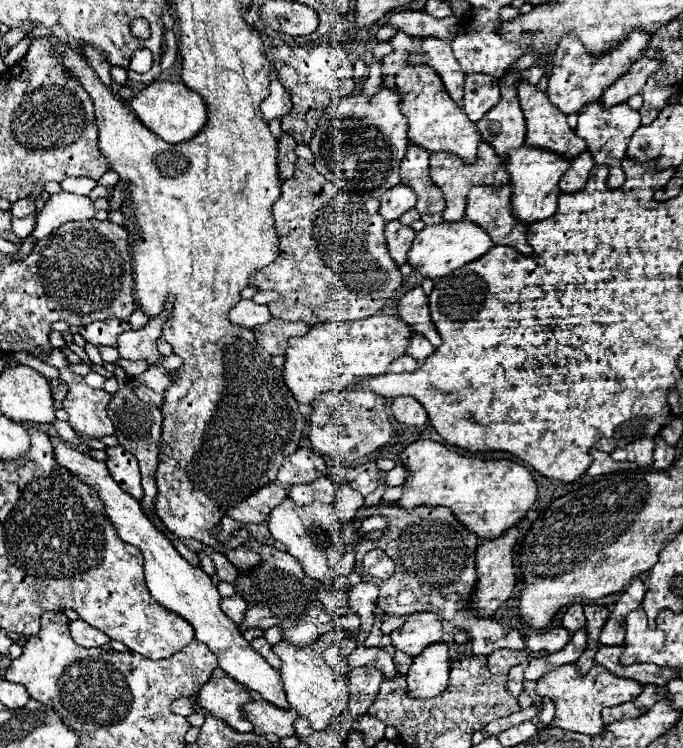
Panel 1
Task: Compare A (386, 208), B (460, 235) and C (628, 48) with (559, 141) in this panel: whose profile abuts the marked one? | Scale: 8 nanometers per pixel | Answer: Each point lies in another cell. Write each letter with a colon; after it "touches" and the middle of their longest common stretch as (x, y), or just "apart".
A: apart
B: apart
C: touches (554, 104)

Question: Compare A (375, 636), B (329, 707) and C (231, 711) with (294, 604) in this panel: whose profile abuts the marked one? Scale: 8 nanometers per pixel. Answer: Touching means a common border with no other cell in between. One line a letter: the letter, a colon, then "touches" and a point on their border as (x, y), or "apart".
A: apart
B: touches (301, 645)
C: apart

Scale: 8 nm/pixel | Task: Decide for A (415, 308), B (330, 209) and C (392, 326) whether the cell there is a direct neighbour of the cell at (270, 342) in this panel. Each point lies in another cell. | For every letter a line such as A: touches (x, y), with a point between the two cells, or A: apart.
A: apart
B: touches (291, 320)
C: touches (295, 336)

